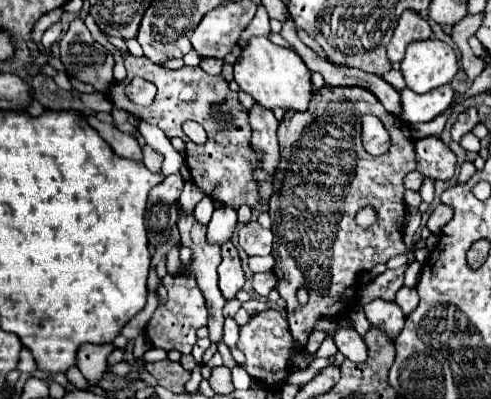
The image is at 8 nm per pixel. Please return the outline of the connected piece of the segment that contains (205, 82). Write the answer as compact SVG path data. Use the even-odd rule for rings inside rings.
M122 52L122 60L126 66L126 80L112 82L112 86L106 92L106 98L116 106L130 112L140 122L148 122L164 130L168 138L178 136L178 130L184 120L196 120L204 126L208 140L204 146L186 144L186 166L192 174L192 182L212 200L222 202L230 208L240 208L242 204L256 206L260 200L258 184L254 180L254 170L260 166L262 152L254 150L250 144L252 130L248 124L248 110L240 104L238 92L232 92L228 88L228 82L222 76L210 76L202 68L194 66L182 66L180 70L166 70L163 66L154 64L146 56L132 56L130 52ZM142 76L156 84L158 94L154 98L154 104L150 106L136 106L132 104L126 94L124 86L130 78Z

